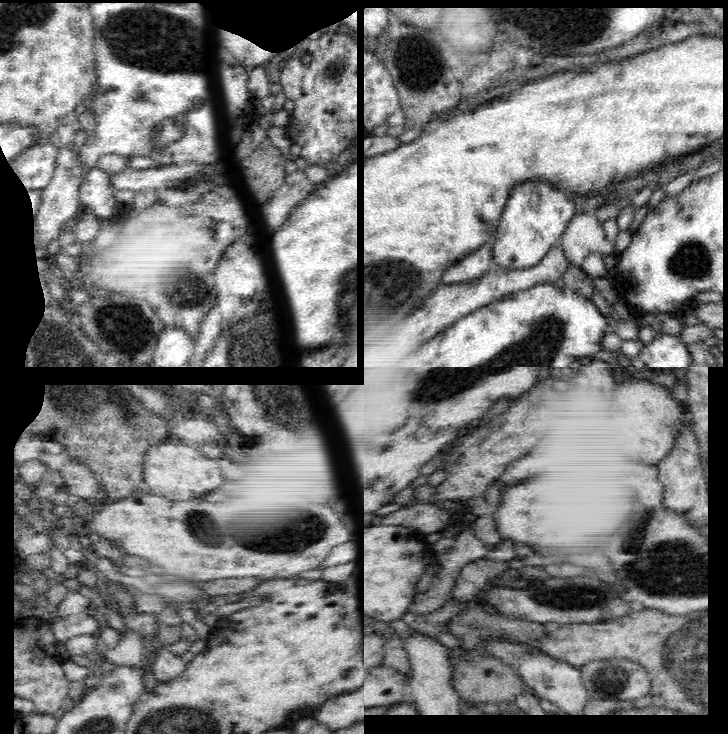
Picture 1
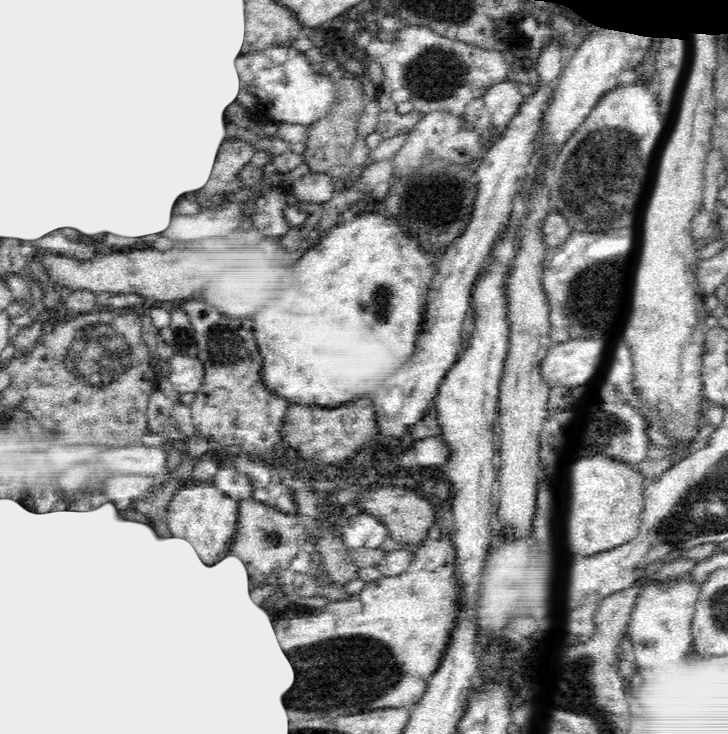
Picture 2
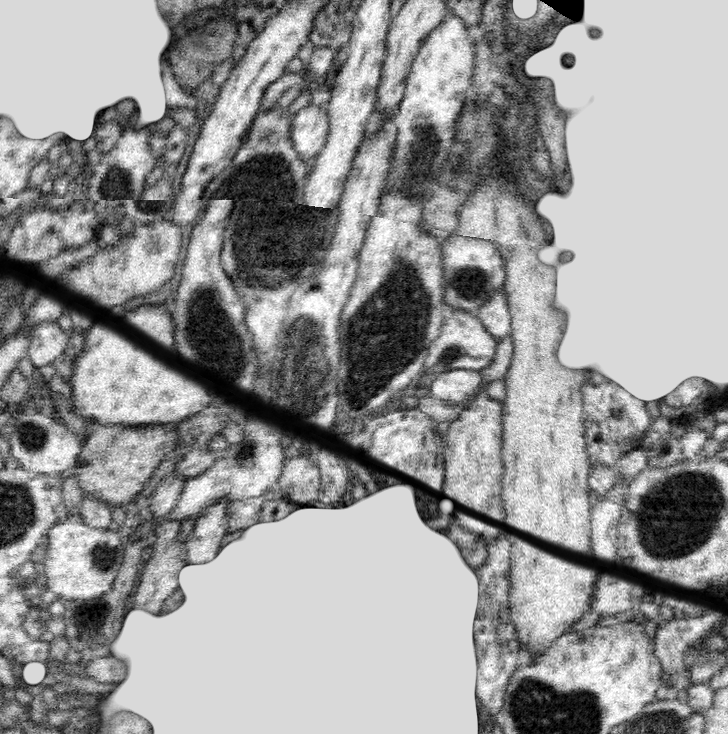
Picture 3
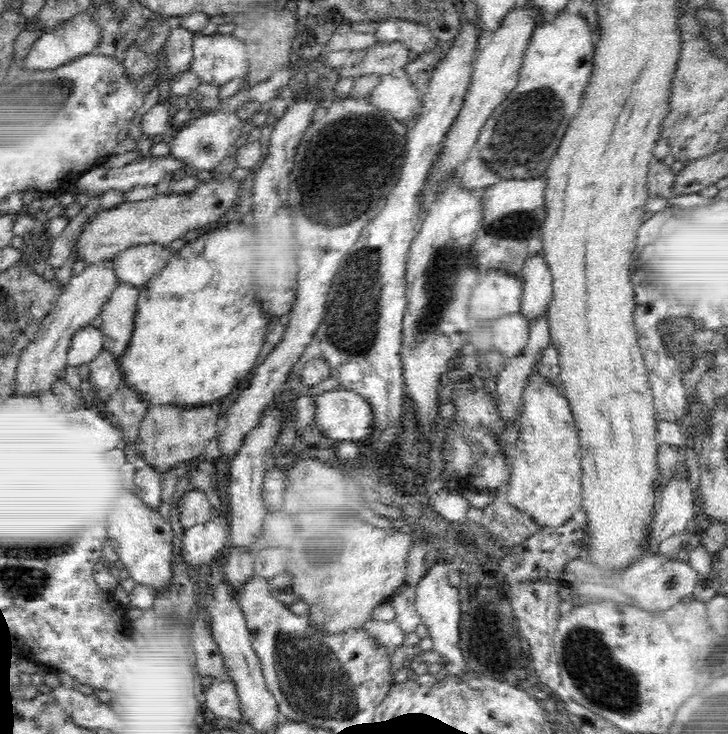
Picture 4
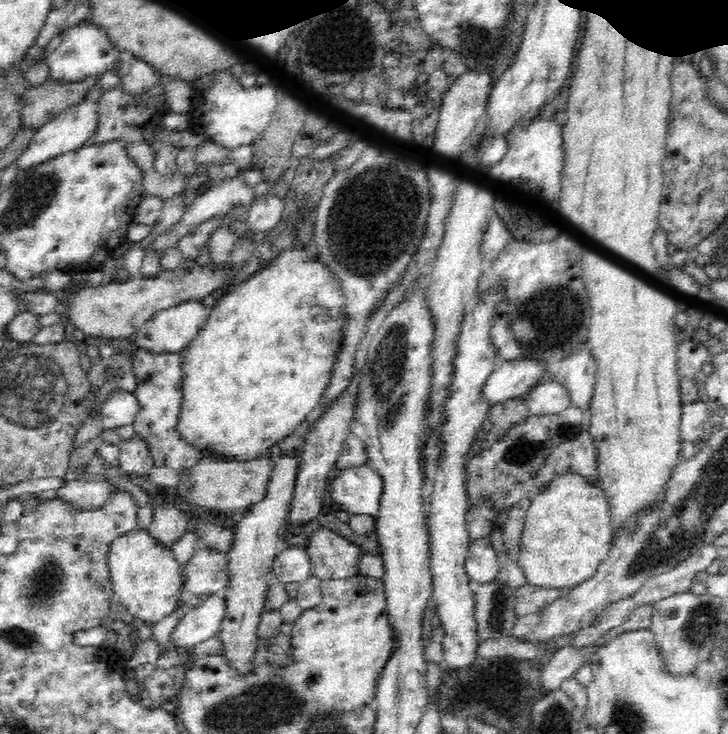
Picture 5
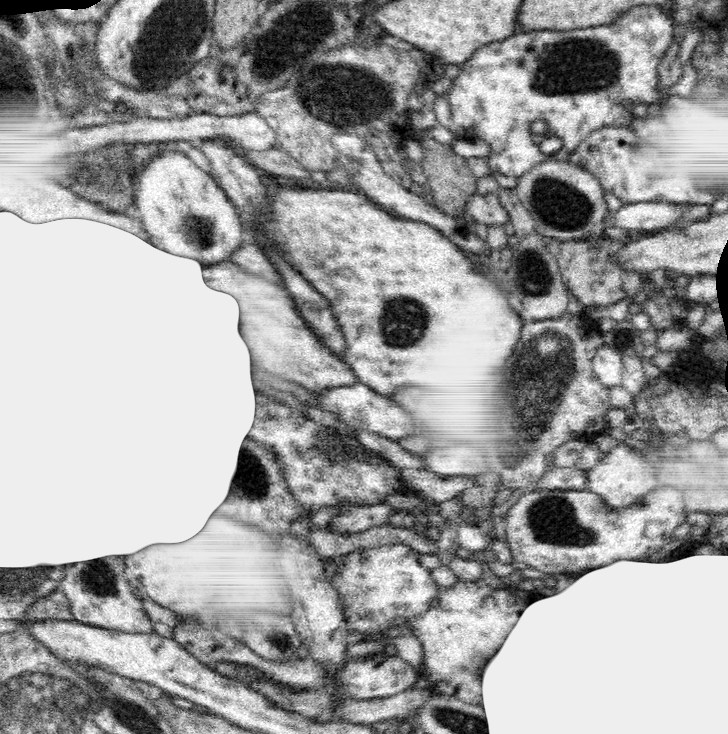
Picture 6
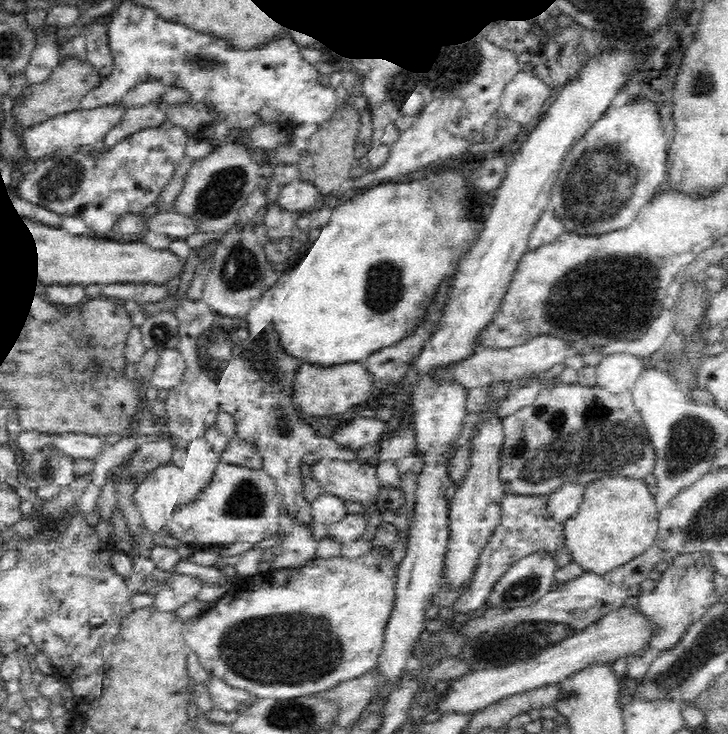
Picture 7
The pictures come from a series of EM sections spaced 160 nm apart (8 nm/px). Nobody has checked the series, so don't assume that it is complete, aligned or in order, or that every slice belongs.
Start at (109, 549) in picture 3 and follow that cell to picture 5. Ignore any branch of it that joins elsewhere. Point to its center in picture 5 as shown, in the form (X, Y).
(150, 583)

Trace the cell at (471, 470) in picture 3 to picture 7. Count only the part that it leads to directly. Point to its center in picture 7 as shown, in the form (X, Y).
(617, 519)

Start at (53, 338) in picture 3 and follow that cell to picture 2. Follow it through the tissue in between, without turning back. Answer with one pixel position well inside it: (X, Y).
(186, 374)

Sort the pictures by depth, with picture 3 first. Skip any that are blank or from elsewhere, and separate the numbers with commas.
3, 4, 5, 2, 7, 6, 1

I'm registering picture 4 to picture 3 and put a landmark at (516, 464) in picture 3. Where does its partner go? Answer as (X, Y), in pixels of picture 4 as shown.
(588, 426)

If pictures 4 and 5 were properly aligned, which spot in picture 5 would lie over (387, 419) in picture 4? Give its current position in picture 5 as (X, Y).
(410, 496)

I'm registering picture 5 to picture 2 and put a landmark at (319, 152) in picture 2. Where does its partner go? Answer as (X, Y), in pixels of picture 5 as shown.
(258, 171)

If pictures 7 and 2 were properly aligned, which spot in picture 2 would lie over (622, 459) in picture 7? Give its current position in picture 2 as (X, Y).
(597, 450)

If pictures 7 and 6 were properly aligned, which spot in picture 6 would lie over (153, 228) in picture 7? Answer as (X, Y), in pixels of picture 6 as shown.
(611, 226)

